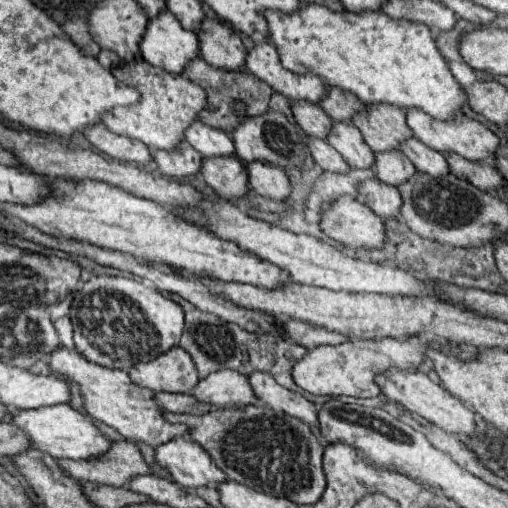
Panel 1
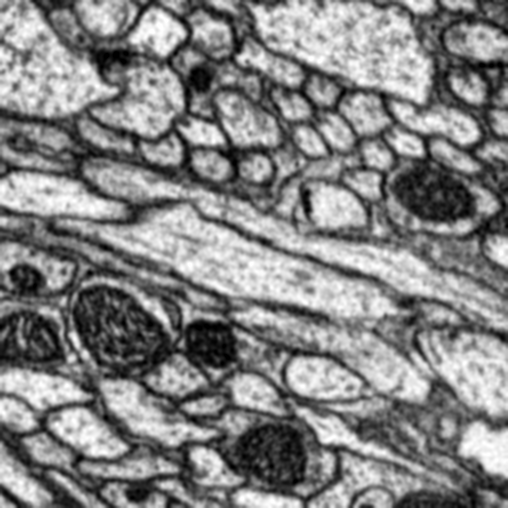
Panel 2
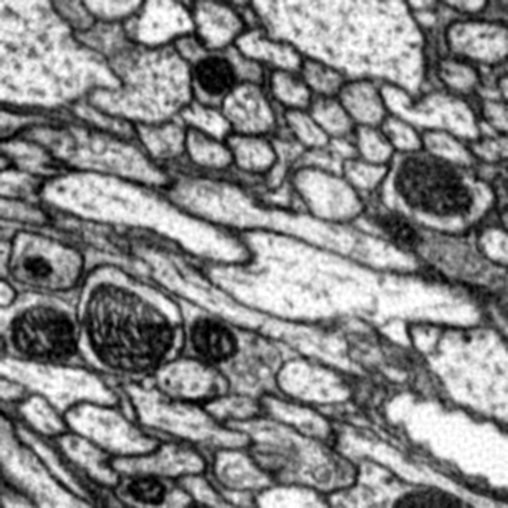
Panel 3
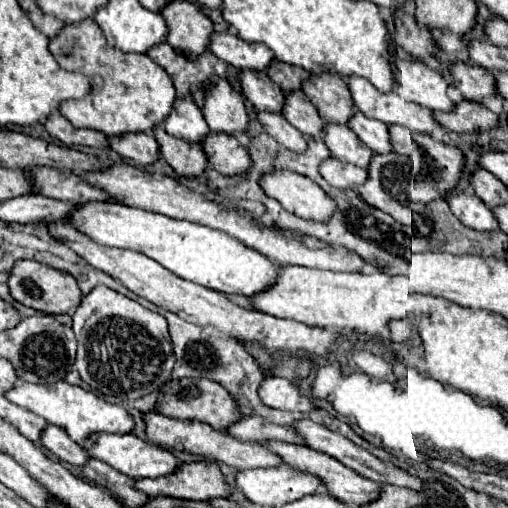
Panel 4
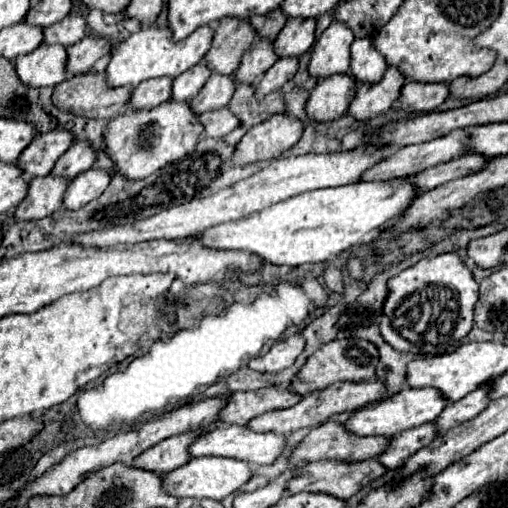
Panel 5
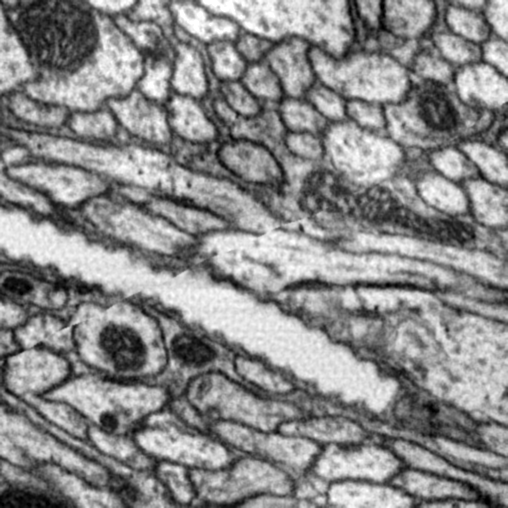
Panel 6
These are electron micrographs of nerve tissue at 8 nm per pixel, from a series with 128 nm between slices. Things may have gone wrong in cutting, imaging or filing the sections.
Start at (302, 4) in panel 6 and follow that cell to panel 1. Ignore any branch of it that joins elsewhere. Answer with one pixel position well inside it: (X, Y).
(380, 60)

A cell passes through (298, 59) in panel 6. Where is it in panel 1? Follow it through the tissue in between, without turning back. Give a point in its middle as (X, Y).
(384, 128)

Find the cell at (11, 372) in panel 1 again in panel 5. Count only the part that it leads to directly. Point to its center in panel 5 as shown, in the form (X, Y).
(457, 373)

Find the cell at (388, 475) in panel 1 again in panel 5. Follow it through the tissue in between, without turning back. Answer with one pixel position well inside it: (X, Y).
(111, 497)

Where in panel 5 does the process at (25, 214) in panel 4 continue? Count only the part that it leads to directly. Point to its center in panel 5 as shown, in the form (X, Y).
(442, 174)

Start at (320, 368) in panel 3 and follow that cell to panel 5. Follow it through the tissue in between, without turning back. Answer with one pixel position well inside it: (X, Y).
(281, 355)

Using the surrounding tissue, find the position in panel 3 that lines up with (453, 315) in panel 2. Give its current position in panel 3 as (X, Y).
(459, 321)

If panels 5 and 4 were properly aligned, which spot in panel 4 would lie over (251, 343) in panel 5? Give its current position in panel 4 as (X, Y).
(297, 384)

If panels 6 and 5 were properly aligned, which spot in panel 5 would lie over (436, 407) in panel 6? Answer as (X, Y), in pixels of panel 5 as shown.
(119, 385)

